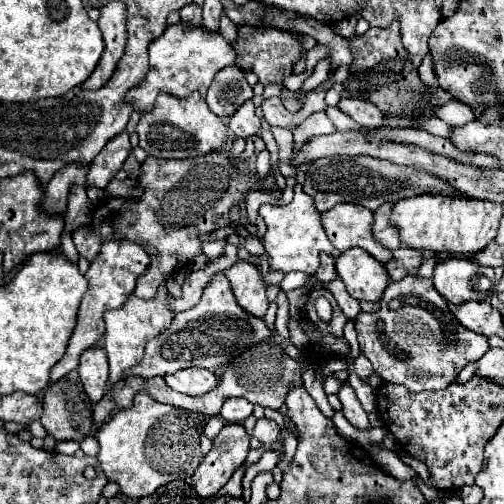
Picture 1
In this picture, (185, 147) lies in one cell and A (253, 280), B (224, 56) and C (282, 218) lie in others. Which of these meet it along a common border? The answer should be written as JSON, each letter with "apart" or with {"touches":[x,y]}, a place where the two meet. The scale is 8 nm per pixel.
{"A":"apart","B":{"touches":[173,95]},"C":"apart"}

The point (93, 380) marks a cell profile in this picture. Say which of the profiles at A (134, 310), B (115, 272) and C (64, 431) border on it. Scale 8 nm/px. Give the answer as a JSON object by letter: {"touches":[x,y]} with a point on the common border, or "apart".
{"A":{"touches":[108,363]},"B":{"touches":[83,352]},"C":{"touches":[83,387]}}

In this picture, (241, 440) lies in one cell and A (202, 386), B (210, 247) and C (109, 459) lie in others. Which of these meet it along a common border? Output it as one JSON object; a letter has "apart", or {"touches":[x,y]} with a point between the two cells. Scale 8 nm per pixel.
{"A":"apart","B":"apart","C":{"touches":[195,469]}}

